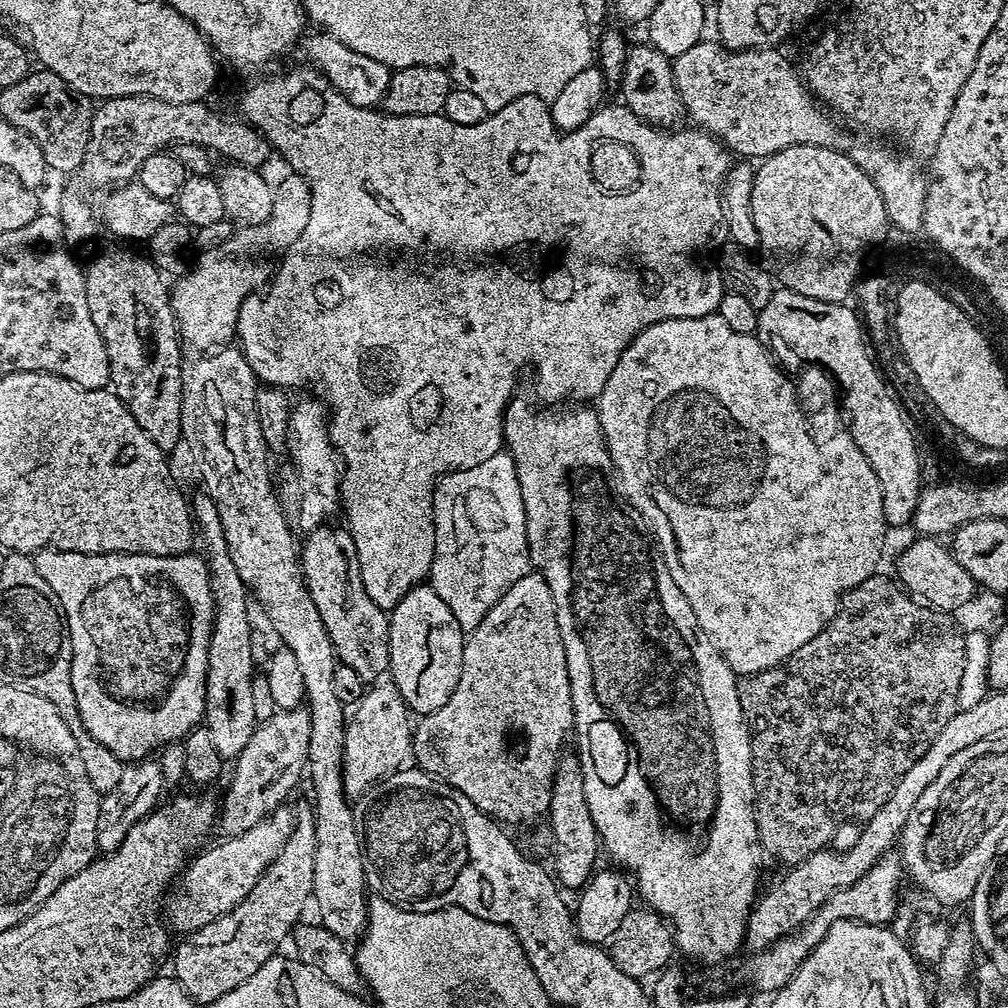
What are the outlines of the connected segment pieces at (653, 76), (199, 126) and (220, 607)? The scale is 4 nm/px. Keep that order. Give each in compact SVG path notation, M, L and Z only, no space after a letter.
M641 42L633 43L629 47L618 91L624 95L622 97L624 107L630 109L646 124L653 124L654 127L665 130L675 130L681 127L685 119L684 103L678 94L676 79L672 73L672 60L653 44Z
M119 96L105 100L93 111L92 133L86 146L86 158L74 174L76 188L72 188L60 200L58 215L64 235L69 241L88 240L98 228L98 216L92 213L88 200L80 192L91 188L111 189L113 186L132 182L139 177L142 162L150 154L180 143L194 143L211 150L217 157L225 156L225 161L243 164L246 168L259 169L268 160L270 145L259 128L252 127L243 119L231 120L219 116L212 108L207 108L204 100L194 102L162 102L153 96Z
M197 490L196 493L191 493L190 507L195 527L198 529L198 548L200 544L199 551L208 566L208 581L216 607L216 619L212 621L212 637L208 643L208 673L204 687L203 723L210 730L210 738L214 741L218 754L223 756L225 761L232 762L242 754L242 750L246 750L246 742L250 742L250 738L258 727L253 713L253 691L251 690L254 667L252 667L252 624L248 621L250 593L248 587L242 582L238 569L234 566L234 558L230 558L230 550L226 546L226 534L218 518L216 503L208 497L207 492Z

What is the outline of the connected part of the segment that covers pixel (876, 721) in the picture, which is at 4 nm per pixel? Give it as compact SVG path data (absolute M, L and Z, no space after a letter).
M877 574L866 578L866 582L862 582L858 586L854 586L848 592L844 593L839 608L836 610L835 616L819 634L814 638L810 638L810 642L806 642L806 646L802 646L798 650L794 650L794 654L790 654L790 658L786 658L778 666L774 666L765 672L759 672L753 676L743 677L737 683L738 702L742 706L742 714L744 721L748 723L748 735L752 738L752 791L754 793L754 807L756 810L756 829L760 835L760 843L765 849L768 848L784 863L784 866L795 866L801 864L802 861L810 858L816 852L827 849L831 845L835 831L844 823L866 822L875 812L883 806L890 794L894 790L896 783L900 781L902 776L910 770L910 766L914 766L914 762L922 752L928 749L928 743L936 736L938 730L942 730L942 726L946 726L946 722L950 722L950 718L956 713L956 699L958 698L958 686L962 682L962 666L966 666L966 646L964 645L965 629L960 629L956 625L956 616L950 612L942 612L938 608L932 608L929 604L925 604L915 599L911 592L904 591L903 587L891 575L883 576Z

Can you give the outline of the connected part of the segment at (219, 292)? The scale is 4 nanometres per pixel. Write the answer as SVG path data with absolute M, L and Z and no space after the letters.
M288 174L280 185L278 183L275 185L272 197L274 198L274 210L270 218L266 218L266 222L249 228L237 227L232 236L226 238L226 242L222 242L222 246L214 246L214 250L200 252L197 260L195 257L190 270L171 285L172 312L176 315L178 331L187 347L189 344L192 348L200 348L196 350L216 350L221 346L231 345L237 335L236 323L238 314L242 310L242 302L246 302L248 296L257 295L271 281L278 257L287 252L291 244L298 242L302 230L306 230L306 222L310 219L312 195L310 186L305 182L303 176Z

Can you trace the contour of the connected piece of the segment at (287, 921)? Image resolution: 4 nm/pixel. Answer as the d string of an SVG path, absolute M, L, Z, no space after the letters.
M311 807L296 808L292 829L278 856L258 878L254 890L222 918L202 926L202 930L187 933L180 945L175 945L176 972L174 979L197 1005L207 1006L222 994L230 994L246 978L250 978L267 960L277 955L276 947L289 939L290 933L301 923L304 907L309 907L314 886L314 858L316 857L316 818Z

